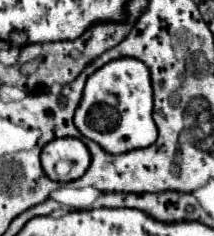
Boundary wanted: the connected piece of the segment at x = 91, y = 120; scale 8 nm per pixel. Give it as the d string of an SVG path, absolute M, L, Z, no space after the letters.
M118 58L96 70L86 80L74 126L110 154L124 154L154 144L158 132L152 120L152 82L146 64L136 58Z

